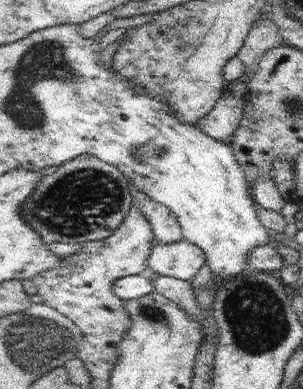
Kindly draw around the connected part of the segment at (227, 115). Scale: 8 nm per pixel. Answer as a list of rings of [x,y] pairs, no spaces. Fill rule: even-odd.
[[[231,94],[227,98],[222,98],[213,112],[205,119],[201,119],[197,126],[203,132],[207,132],[209,136],[231,144],[237,130],[242,126],[243,119],[245,119],[247,105],[246,95],[237,98],[237,96]]]

